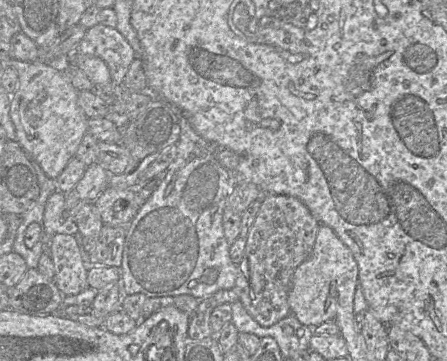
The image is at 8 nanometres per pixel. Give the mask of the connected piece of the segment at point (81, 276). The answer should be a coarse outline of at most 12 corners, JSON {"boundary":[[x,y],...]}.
{"boundary":[[55,232],[46,252],[64,295],[89,288],[77,238]]}

